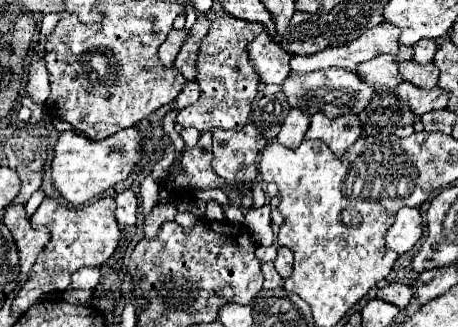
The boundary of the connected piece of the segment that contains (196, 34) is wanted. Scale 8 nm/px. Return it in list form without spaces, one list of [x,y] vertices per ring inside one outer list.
[[[198,17],[198,19],[196,19],[194,27],[192,27],[190,33],[188,33],[186,43],[182,45],[182,49],[180,49],[180,53],[178,53],[176,61],[174,61],[174,67],[176,67],[188,81],[194,81],[194,79],[196,79],[196,67],[194,67],[194,63],[196,63],[196,55],[198,55],[200,41],[202,41],[202,37],[204,37],[206,31],[208,31],[208,25],[210,25],[208,19],[204,19],[204,17]]]

